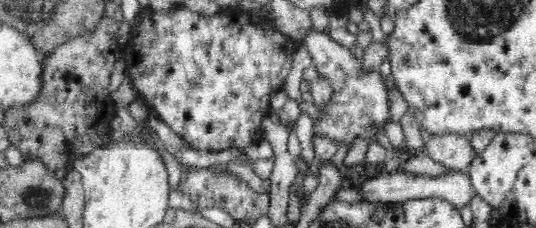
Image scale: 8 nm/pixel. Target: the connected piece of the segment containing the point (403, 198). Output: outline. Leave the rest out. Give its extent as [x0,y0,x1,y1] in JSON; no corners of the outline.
[361,171,477,210]

